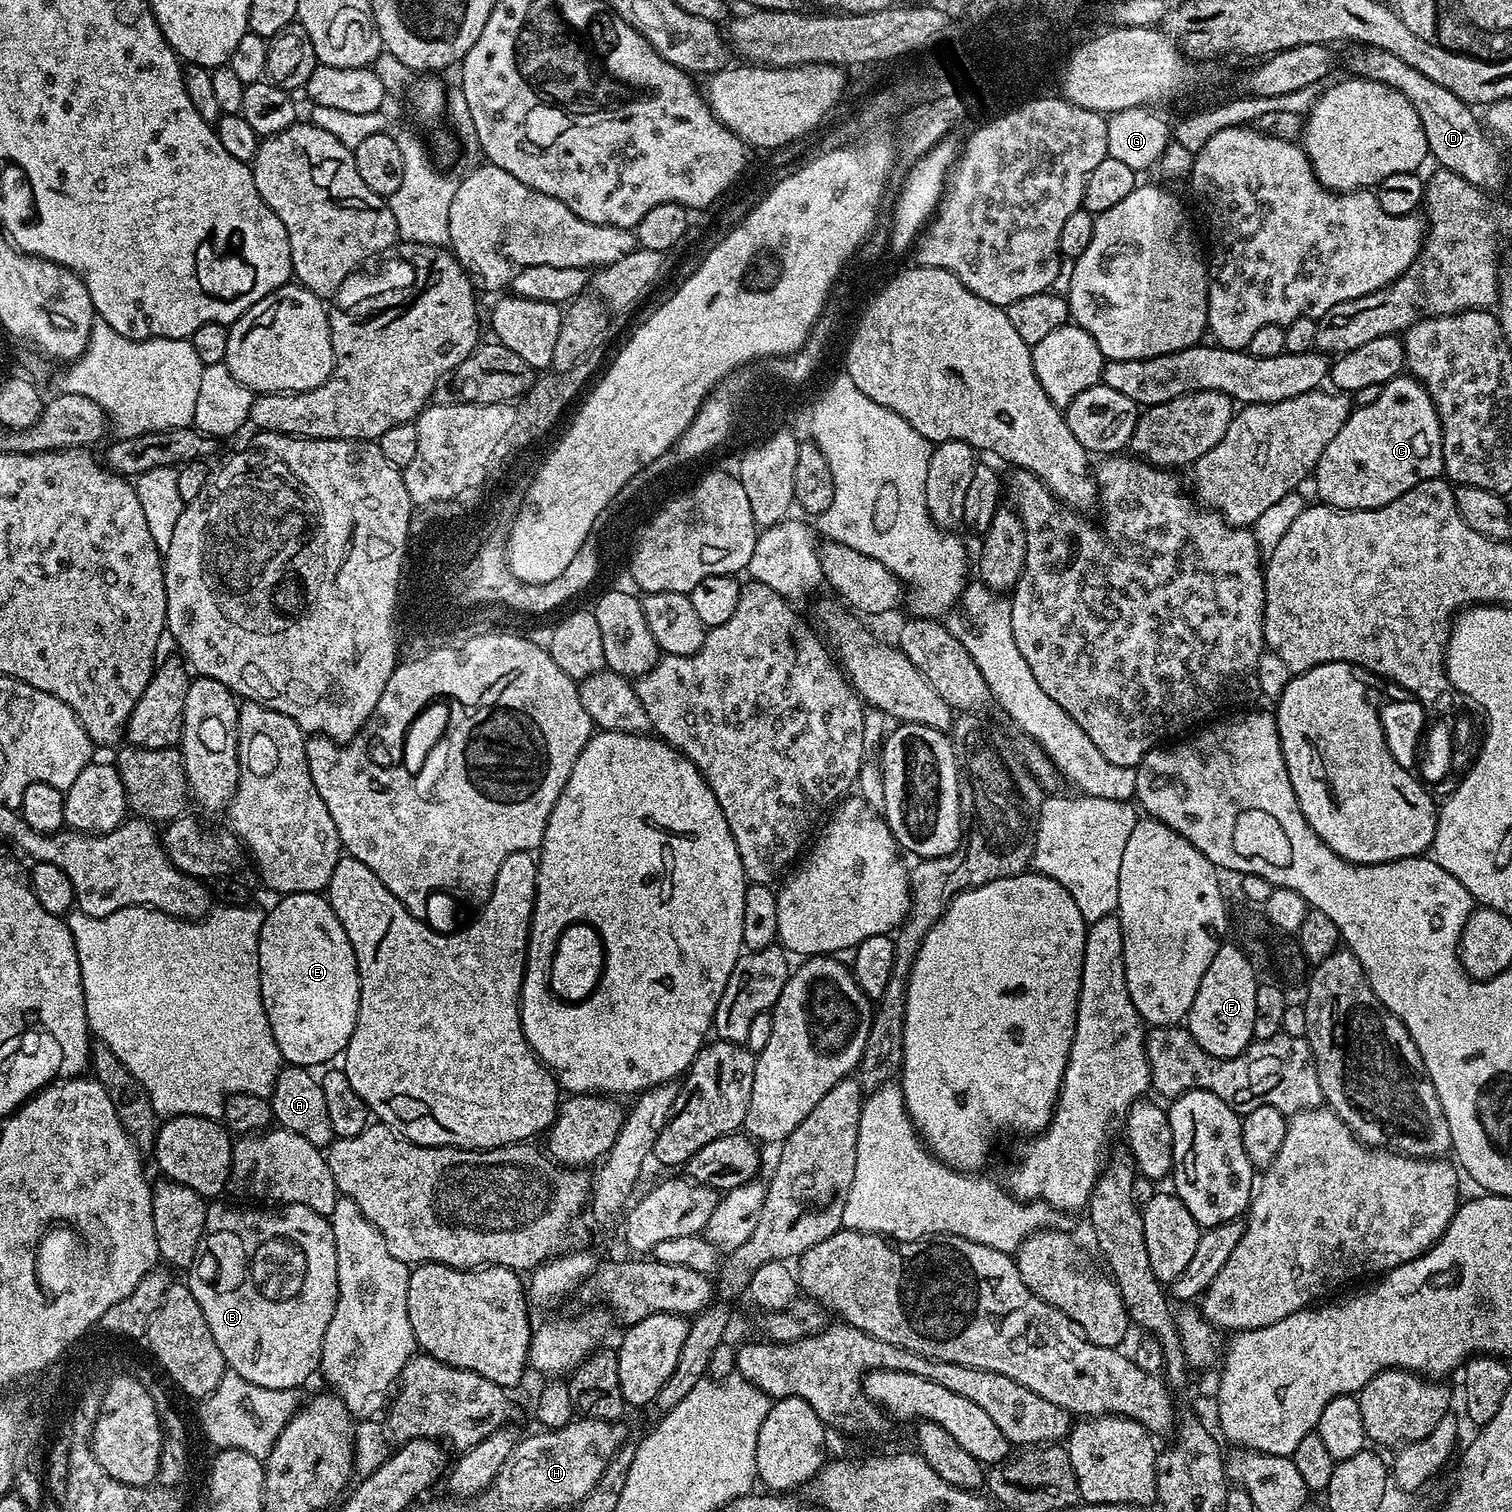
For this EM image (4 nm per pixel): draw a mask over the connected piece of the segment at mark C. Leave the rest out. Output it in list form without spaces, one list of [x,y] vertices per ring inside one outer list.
[[[1401,374],[1381,387],[1378,398],[1370,406],[1362,406],[1349,411],[1346,422],[1330,446],[1322,450],[1314,469],[1316,492],[1323,503],[1331,508],[1346,510],[1370,510],[1381,508],[1394,498],[1406,494],[1418,482],[1435,480],[1444,470],[1444,451],[1442,450],[1442,430],[1434,402],[1424,385],[1411,374]]]

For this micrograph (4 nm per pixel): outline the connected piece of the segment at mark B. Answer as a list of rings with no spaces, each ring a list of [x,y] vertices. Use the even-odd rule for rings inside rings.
[[[220,1202],[208,1204],[205,1230],[196,1259],[186,1272],[188,1288],[194,1294],[194,1298],[198,1298],[198,1306],[202,1306],[202,1314],[206,1314],[206,1326],[210,1326],[210,1334],[214,1334],[214,1342],[218,1342],[218,1350],[222,1350],[225,1365],[233,1373],[268,1390],[299,1389],[299,1384],[304,1384],[312,1375],[317,1375],[322,1354],[322,1338],[326,1338],[326,1326],[330,1326],[330,1318],[334,1318],[338,1302],[338,1258],[334,1230],[329,1224],[329,1217],[320,1216],[302,1205],[285,1204],[277,1207],[277,1212],[255,1212],[252,1208],[228,1208],[224,1212],[223,1206],[216,1203]]]

